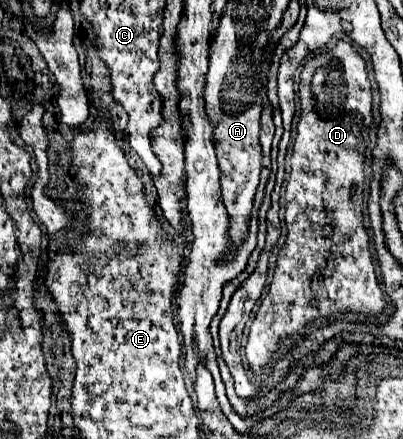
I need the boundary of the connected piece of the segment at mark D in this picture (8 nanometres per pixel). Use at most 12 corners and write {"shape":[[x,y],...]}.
{"shape":[[345,40],[301,72],[287,240],[245,346],[385,308],[363,228],[373,96]]}

